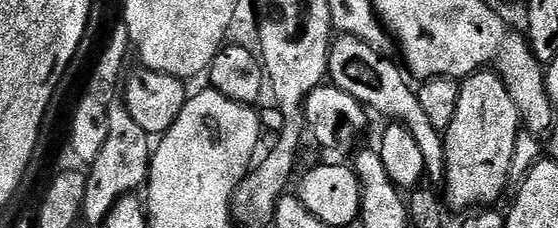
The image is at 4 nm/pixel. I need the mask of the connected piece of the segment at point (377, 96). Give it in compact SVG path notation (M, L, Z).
M339 35L331 42L327 76L330 84L345 91L345 95L353 95L353 99L361 102L372 114L380 113L381 116L388 117L388 122L409 127L409 131L413 131L413 139L421 143L421 155L425 158L427 168L426 180L431 180L432 186L442 186L447 180L444 134L437 127L433 127L433 123L429 123L429 118L419 102L418 92L413 85L411 89L412 82L405 76L404 70L396 65L380 50L369 47L369 43L356 37Z

